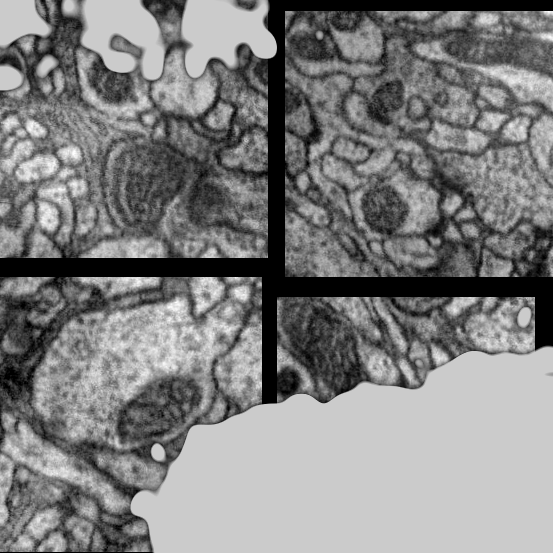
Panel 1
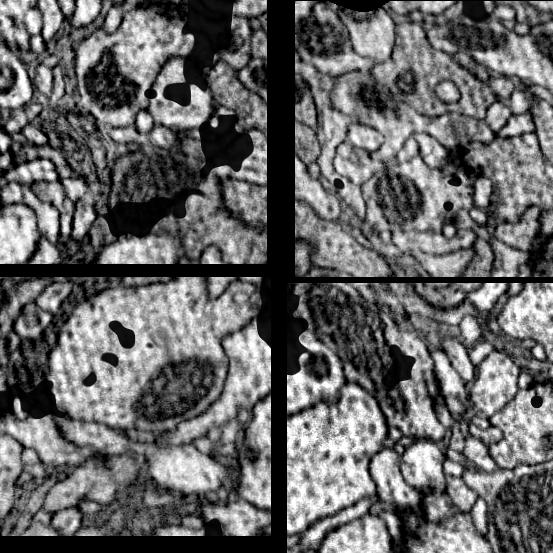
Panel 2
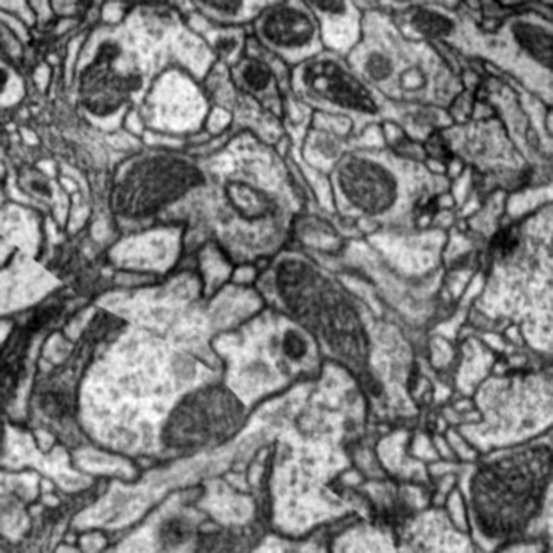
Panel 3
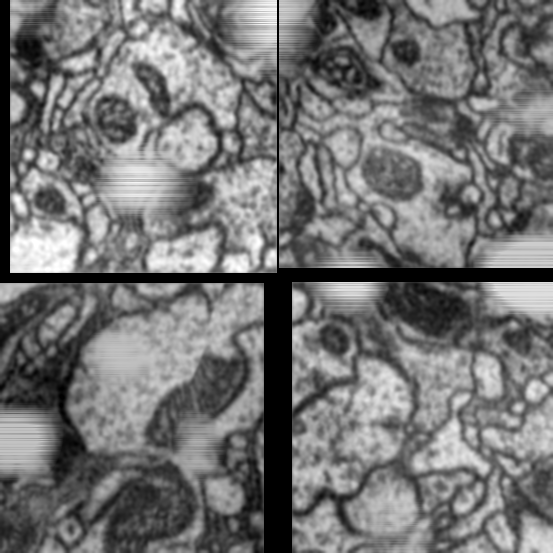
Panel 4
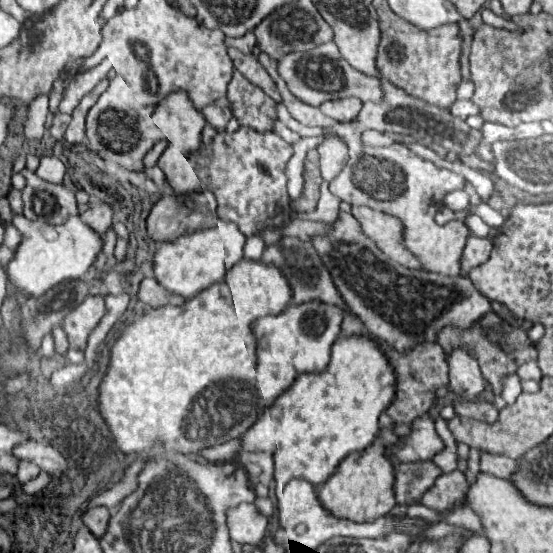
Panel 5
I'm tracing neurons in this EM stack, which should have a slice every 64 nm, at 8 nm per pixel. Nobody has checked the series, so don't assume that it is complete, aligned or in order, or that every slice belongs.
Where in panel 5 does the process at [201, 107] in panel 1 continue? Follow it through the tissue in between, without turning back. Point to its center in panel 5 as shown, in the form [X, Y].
[175, 129]

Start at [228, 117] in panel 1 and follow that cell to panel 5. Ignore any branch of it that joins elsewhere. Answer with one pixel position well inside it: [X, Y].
[220, 118]

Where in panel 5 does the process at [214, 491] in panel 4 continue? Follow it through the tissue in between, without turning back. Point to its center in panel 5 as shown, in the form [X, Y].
[246, 523]

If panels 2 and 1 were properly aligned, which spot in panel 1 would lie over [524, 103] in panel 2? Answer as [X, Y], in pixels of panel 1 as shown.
[514, 112]

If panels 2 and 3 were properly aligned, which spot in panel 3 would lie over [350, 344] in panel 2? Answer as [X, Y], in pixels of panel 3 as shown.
[325, 326]

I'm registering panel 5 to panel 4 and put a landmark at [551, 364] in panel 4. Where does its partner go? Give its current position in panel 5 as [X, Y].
[524, 355]

